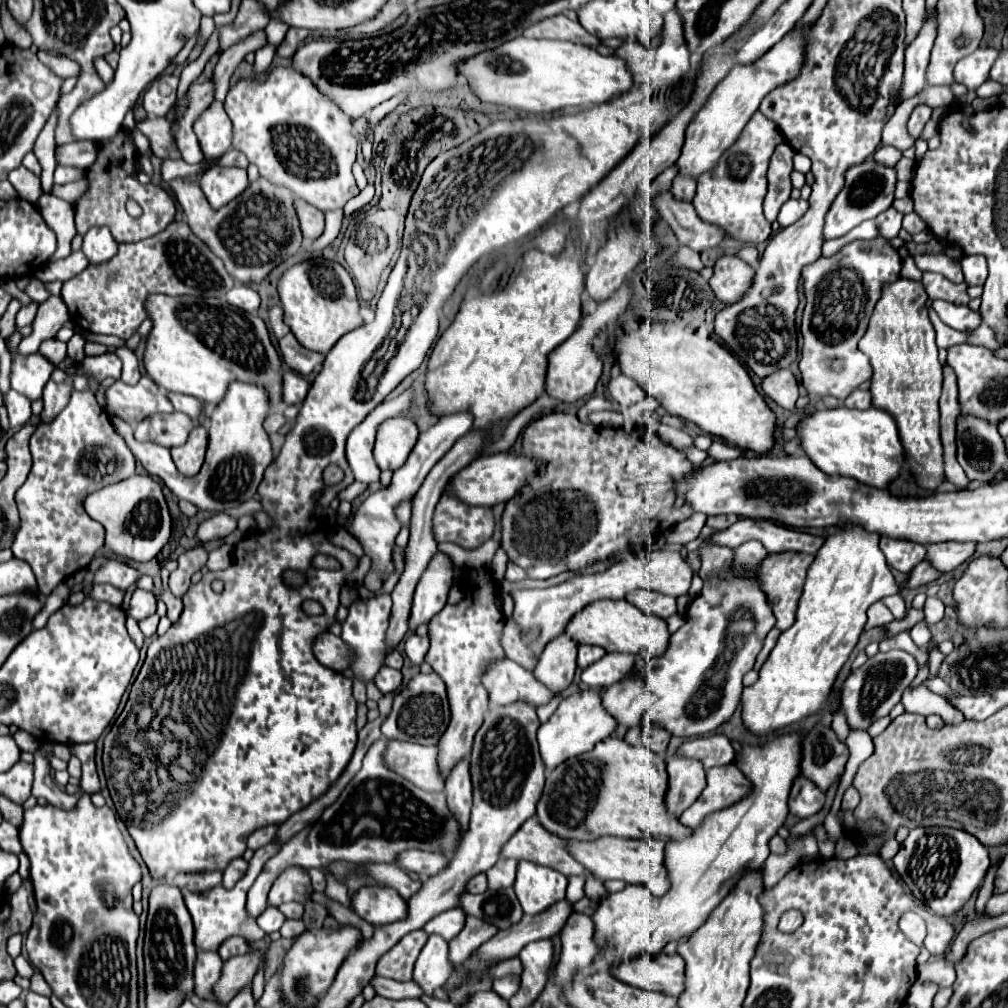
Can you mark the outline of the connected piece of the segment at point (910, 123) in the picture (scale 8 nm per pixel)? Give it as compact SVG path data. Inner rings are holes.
M917 106L917 108L911 112L909 120L907 120L907 132L909 132L913 138L919 138L929 118L931 118L931 108L929 108L929 106Z

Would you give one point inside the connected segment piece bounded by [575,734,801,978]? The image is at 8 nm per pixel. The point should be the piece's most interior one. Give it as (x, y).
(630, 924)

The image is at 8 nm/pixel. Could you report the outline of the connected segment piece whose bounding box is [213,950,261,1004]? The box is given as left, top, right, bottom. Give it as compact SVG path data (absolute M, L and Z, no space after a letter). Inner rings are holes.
M257 950L257 958L249 958L249 956L233 956L233 958L229 958L223 964L221 978L213 986L215 998L219 1002L223 1002L223 1004L233 1000L233 994L237 994L237 990L241 986L245 986L245 982L249 982L249 978L255 976L259 962L261 962L261 952L259 950Z

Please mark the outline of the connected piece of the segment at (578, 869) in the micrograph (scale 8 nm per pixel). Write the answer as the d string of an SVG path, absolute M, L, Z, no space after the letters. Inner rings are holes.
M533 816L521 826L521 830L517 830L517 834L513 834L505 844L505 850L501 850L501 856L515 860L525 858L549 866L565 876L589 876L589 870L573 858L567 846L569 844L563 838L549 834Z

